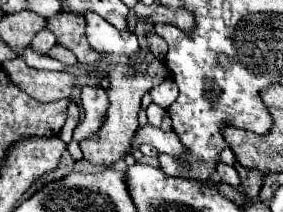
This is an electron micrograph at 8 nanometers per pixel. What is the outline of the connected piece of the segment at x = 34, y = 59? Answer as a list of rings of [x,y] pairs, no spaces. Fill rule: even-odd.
[[[25,47],[23,49],[23,59],[29,67],[35,67],[35,69],[49,69],[49,71],[63,71],[67,65],[51,59],[49,55],[41,55],[41,53],[35,53],[31,47]]]

